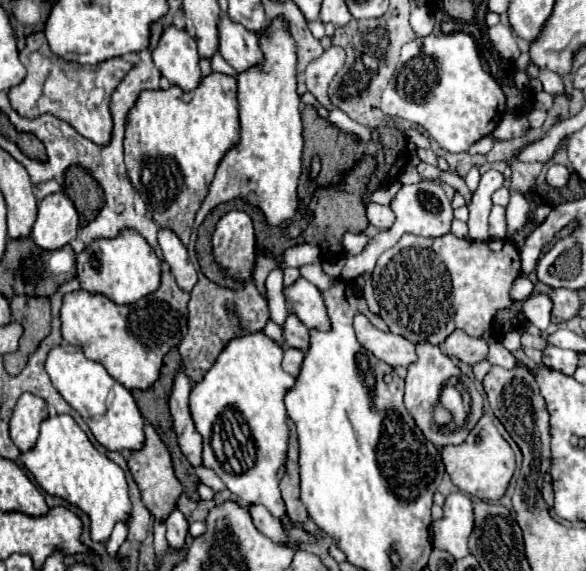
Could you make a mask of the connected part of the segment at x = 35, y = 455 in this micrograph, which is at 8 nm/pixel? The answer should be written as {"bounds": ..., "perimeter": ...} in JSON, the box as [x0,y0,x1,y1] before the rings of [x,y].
{"bounds":[20,414,130,542],"perimeter":[[[60,414],[50,416],[40,426],[40,438],[36,446],[20,454],[20,462],[32,474],[34,482],[48,492],[78,506],[90,518],[90,538],[92,542],[106,542],[118,522],[130,520],[130,498],[128,484],[122,468],[118,468],[106,454],[98,452],[88,436],[80,430],[72,416]]]}

